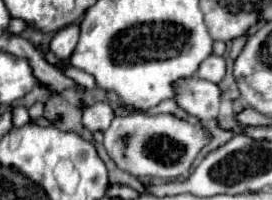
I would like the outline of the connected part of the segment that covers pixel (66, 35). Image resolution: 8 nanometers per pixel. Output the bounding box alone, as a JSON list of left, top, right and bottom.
[49,23,79,59]

